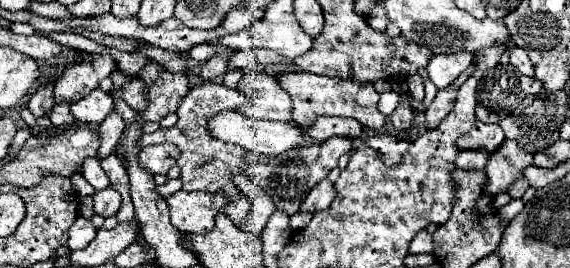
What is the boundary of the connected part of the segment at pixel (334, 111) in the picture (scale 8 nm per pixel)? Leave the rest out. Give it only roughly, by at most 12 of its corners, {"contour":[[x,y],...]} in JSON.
{"contour":[[311,72],[275,80],[293,100],[291,116],[311,126],[319,116],[349,116],[385,126],[371,82]]}

